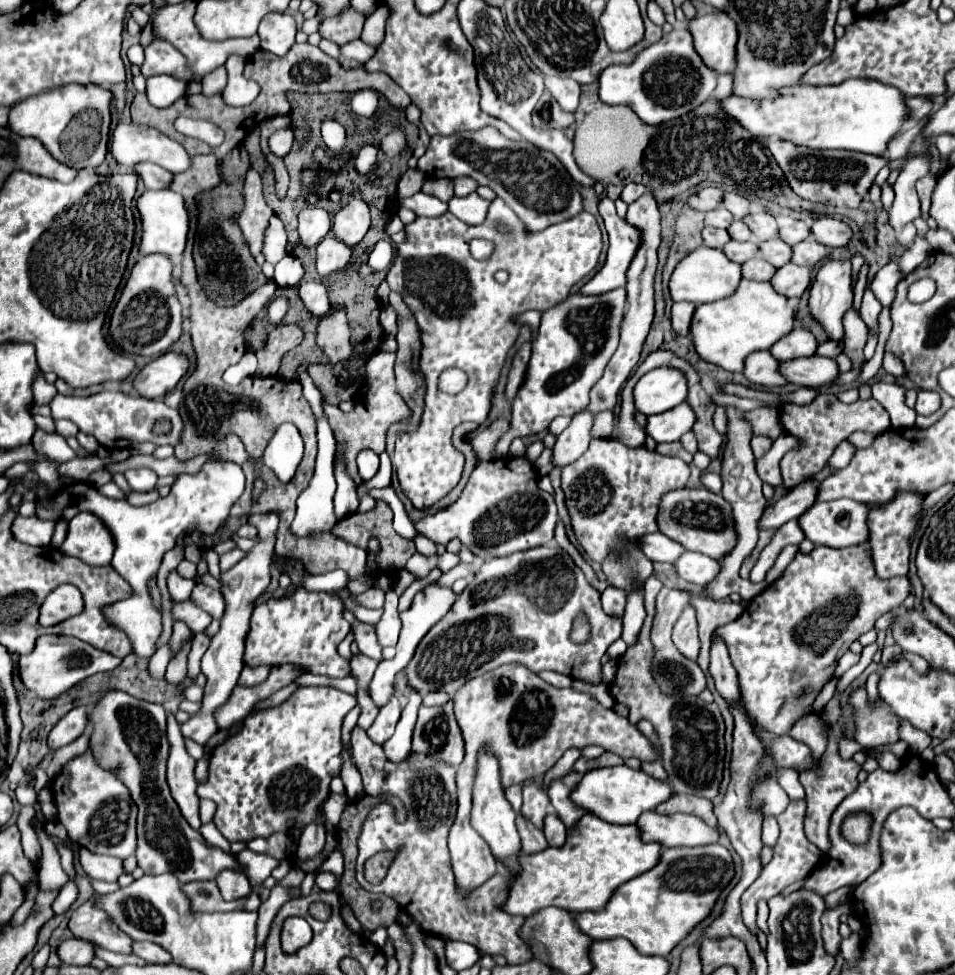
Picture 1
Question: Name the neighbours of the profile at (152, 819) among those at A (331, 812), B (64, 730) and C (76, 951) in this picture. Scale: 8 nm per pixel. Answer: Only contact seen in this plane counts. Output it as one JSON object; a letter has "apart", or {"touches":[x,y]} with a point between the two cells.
{"A":"apart","B":{"touches":[88,717]},"C":"apart"}

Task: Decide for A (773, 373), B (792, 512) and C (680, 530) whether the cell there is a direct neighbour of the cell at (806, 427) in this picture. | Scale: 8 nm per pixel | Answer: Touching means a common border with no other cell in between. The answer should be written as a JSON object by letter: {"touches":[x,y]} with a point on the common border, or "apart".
{"A":"apart","B":{"touches":[798,483]},"C":"apart"}

